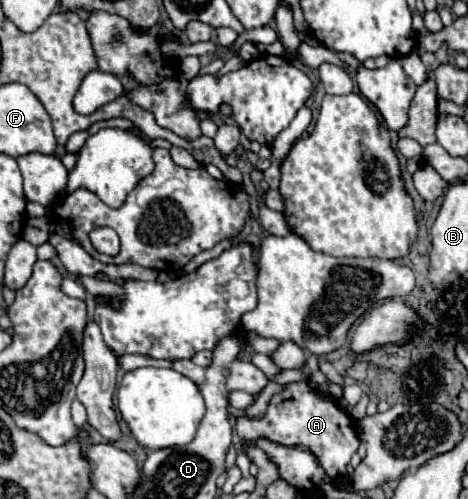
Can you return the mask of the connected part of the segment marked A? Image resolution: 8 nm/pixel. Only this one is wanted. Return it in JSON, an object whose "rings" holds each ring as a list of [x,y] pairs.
{"rings":[[[308,381],[302,383],[288,383],[282,393],[274,395],[264,419],[250,421],[250,419],[236,419],[236,433],[246,439],[254,441],[258,437],[266,437],[274,443],[282,445],[296,445],[302,443],[308,449],[312,449],[326,471],[328,477],[340,477],[346,475],[346,465],[350,463],[350,457],[358,449],[358,437],[354,429],[354,421],[338,409],[334,399],[322,399],[310,389]]]}

